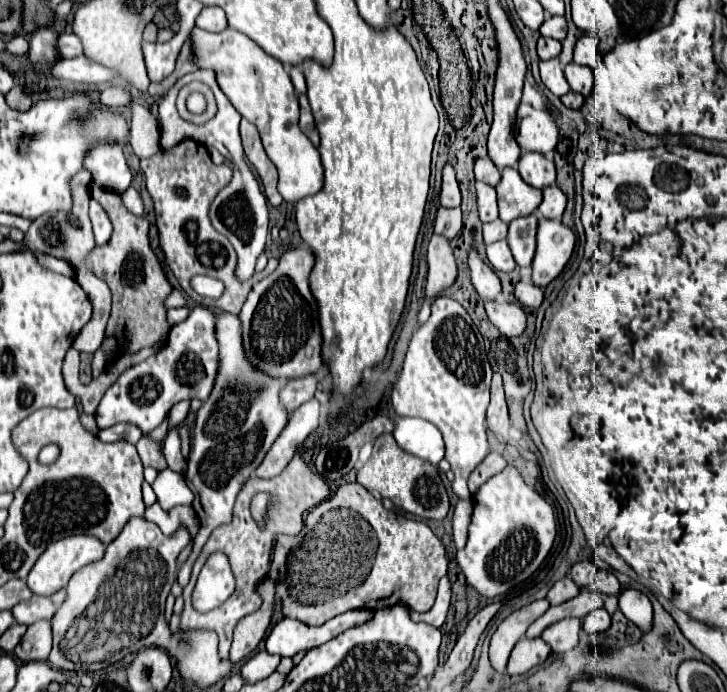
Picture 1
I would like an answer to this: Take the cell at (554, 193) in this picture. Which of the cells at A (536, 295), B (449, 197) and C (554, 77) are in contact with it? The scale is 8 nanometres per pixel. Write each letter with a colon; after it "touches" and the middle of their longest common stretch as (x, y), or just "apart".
A: apart
B: apart
C: apart

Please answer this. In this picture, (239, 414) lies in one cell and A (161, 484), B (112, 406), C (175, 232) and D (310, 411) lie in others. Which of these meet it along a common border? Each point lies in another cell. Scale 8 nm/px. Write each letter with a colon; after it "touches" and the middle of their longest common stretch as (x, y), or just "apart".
A: touches (188, 485)
B: touches (218, 357)
C: touches (230, 312)
D: touches (273, 444)

